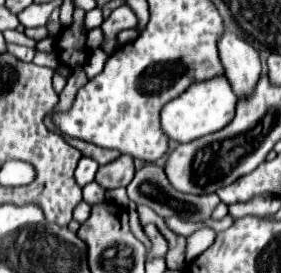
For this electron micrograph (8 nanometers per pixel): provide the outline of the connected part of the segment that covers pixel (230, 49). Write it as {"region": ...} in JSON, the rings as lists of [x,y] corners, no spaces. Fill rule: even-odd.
{"region":[[[224,31],[218,39],[218,51],[226,71],[226,79],[230,81],[236,97],[248,95],[260,77],[258,51],[230,31]]]}

